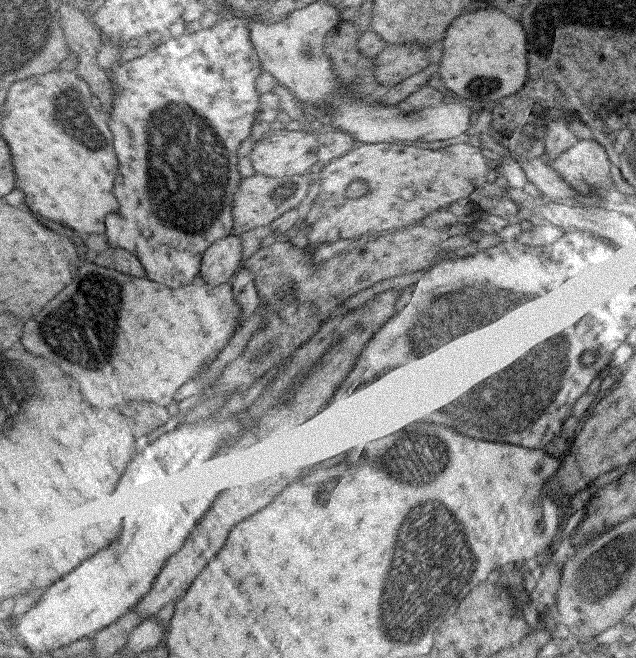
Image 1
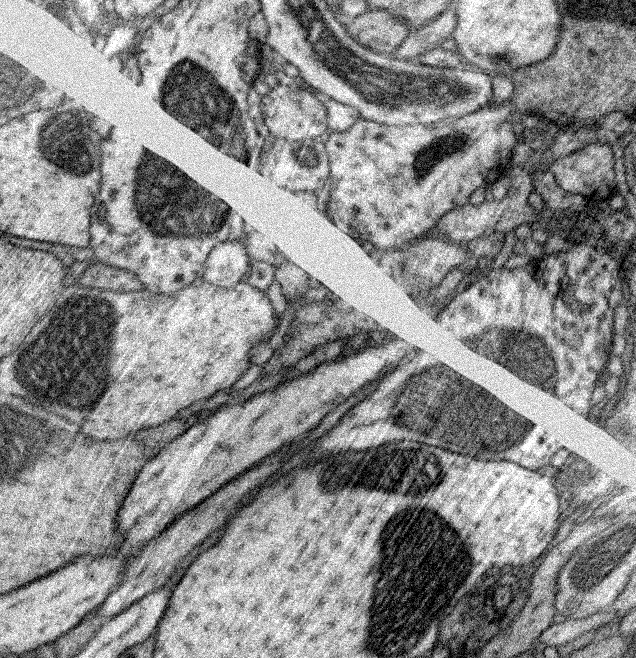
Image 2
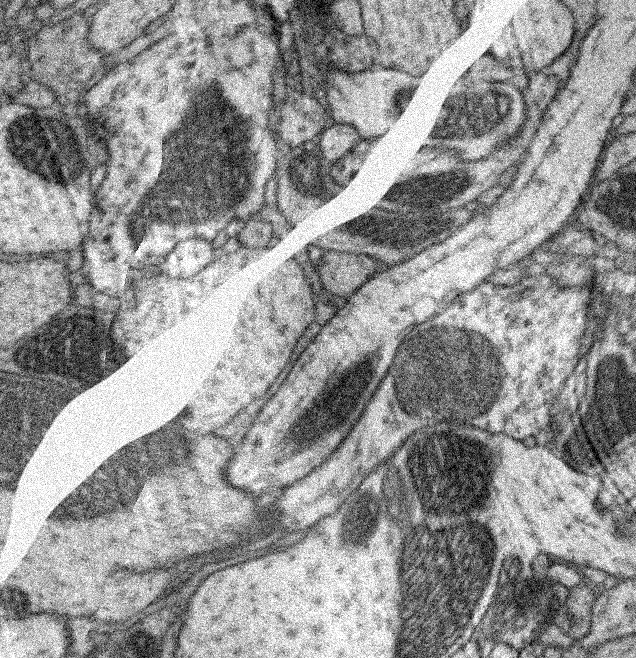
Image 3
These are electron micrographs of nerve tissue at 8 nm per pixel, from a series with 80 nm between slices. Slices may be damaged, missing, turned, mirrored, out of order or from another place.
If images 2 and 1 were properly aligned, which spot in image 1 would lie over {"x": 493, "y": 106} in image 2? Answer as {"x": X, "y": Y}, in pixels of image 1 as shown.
{"x": 479, "y": 129}

